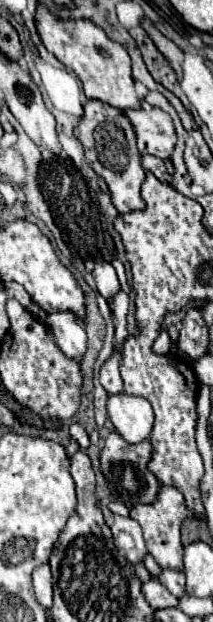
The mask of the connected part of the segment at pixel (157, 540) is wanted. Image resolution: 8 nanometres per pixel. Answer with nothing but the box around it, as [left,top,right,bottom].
[131,485,191,569]

